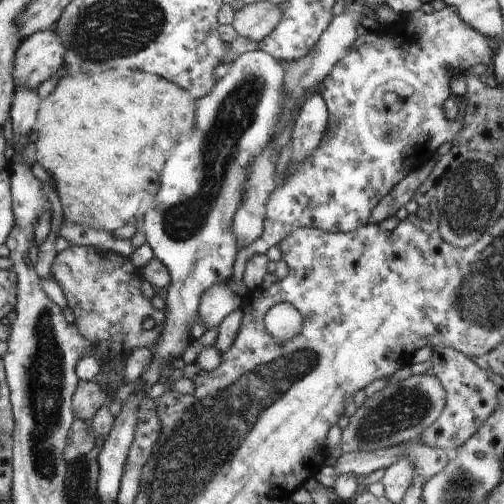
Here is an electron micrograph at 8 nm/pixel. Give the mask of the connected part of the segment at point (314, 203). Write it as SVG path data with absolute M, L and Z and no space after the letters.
M446 6L441 10L433 11L429 14L424 13L422 10L417 10L408 13L408 16L404 16L404 30L400 35L394 36L392 39L388 39L388 34L382 34L382 37L386 36L386 39L378 39L378 34L368 30L367 35L360 35L352 44L350 50L348 50L346 56L342 58L335 66L332 71L326 76L325 80L322 80L319 84L319 92L324 98L327 110L330 116L329 126L325 136L320 142L319 148L314 150L314 153L306 158L305 161L297 168L297 171L291 173L287 171L281 176L278 182L277 188L269 194L266 207L265 207L265 218L263 225L262 235L254 243L249 246L243 247L237 253L234 265L233 274L231 280L236 287L243 286L243 273L245 272L246 262L256 254L265 254L272 246L278 245L289 233L292 233L295 229L301 227L315 227L325 232L342 232L348 233L361 226L368 225L370 215L376 204L388 194L402 180L409 172L420 168L427 161L435 159L439 152L443 151L449 146L456 138L458 134L462 132L461 124L456 124L454 121L446 120L444 112L442 112L442 106L446 102L447 98L453 95L450 89L450 80L452 76L456 74L465 74L468 70L471 70L476 64L487 64L492 60L492 55L496 53L495 45L488 38L488 36L482 36L481 32L474 30L471 26L468 26L464 20L460 20L457 12L454 12L454 8Z

